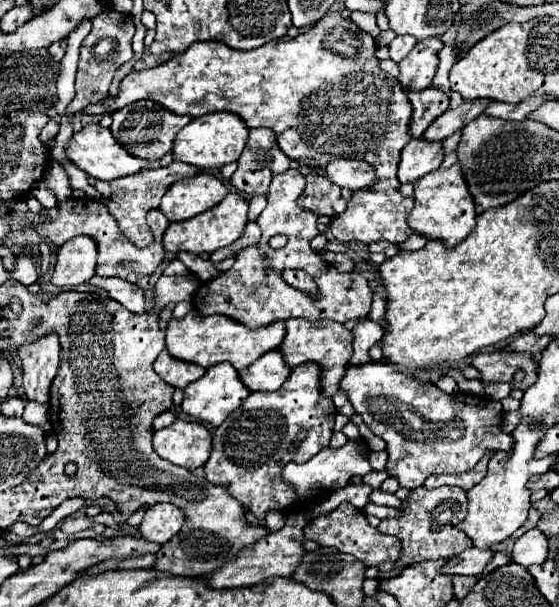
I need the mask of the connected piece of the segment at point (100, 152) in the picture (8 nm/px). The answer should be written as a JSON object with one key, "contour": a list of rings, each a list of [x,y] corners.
{"contour":[[[86,125],[82,127],[78,133],[72,135],[68,147],[66,147],[66,157],[76,163],[88,177],[94,179],[102,179],[102,181],[112,181],[118,177],[126,177],[132,173],[138,173],[140,169],[144,169],[148,165],[146,159],[138,159],[128,155],[112,137],[110,129],[104,129],[100,125]]]}

